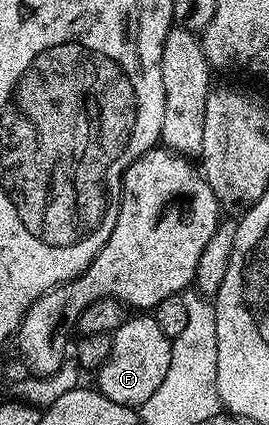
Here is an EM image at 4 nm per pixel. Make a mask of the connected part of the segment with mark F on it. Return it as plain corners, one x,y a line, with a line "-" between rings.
136,314
125,319
123,326
112,336
110,358
95,373
95,387
110,402
118,402
118,406
139,409
141,404
162,386
162,378
166,378
166,370
170,366
170,350
172,342
162,329
158,327
155,315

